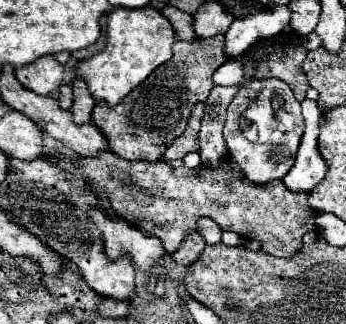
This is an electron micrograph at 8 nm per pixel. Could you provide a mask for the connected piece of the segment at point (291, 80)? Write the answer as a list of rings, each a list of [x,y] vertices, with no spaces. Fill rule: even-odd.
[[[278,34],[272,38],[272,42],[274,42],[274,52],[256,66],[258,74],[254,76],[284,80],[294,90],[294,96],[302,102],[306,98],[306,90],[310,88],[306,74],[302,70],[306,48],[296,46],[294,34]]]

